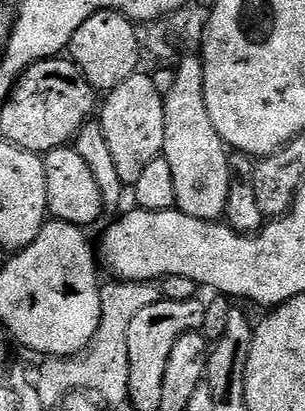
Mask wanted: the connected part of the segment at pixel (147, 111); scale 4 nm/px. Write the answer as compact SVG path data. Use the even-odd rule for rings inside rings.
M137 73L126 77L122 85L107 92L105 101L98 111L98 122L110 145L110 157L118 169L118 177L126 185L134 185L150 161L161 158L166 137L166 113L164 96L154 89L151 74Z

